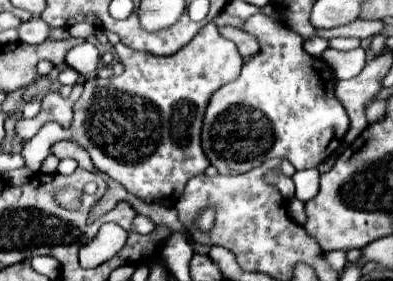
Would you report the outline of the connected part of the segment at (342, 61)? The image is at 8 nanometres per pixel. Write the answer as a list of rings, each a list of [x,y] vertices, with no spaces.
[[[327,48],[321,54],[321,58],[331,66],[337,80],[347,80],[347,78],[357,76],[367,62],[367,54],[363,48],[355,48],[355,50],[347,50],[347,52]]]

